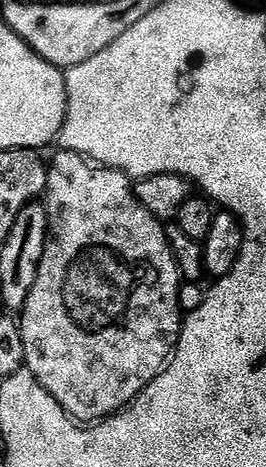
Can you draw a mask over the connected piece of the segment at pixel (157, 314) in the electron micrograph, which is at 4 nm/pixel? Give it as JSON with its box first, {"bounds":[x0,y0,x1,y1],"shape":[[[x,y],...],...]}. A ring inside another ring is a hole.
{"bounds":[19,151,183,423],"shape":[[[57,151],[53,161],[51,157],[48,162],[48,167],[47,197],[53,200],[52,208],[55,210],[55,216],[51,221],[51,236],[45,248],[43,263],[39,265],[39,279],[35,279],[35,287],[31,287],[31,295],[27,295],[25,308],[19,313],[25,344],[25,365],[28,372],[35,374],[53,398],[68,411],[70,417],[82,423],[96,423],[112,417],[122,409],[129,408],[129,404],[167,368],[169,359],[177,348],[177,340],[181,338],[183,314],[179,303],[179,291],[183,278],[169,242],[170,234],[165,233],[166,226],[154,213],[147,211],[147,207],[141,205],[134,182],[128,173],[110,169],[108,165],[94,163],[83,153],[68,151]]]}

